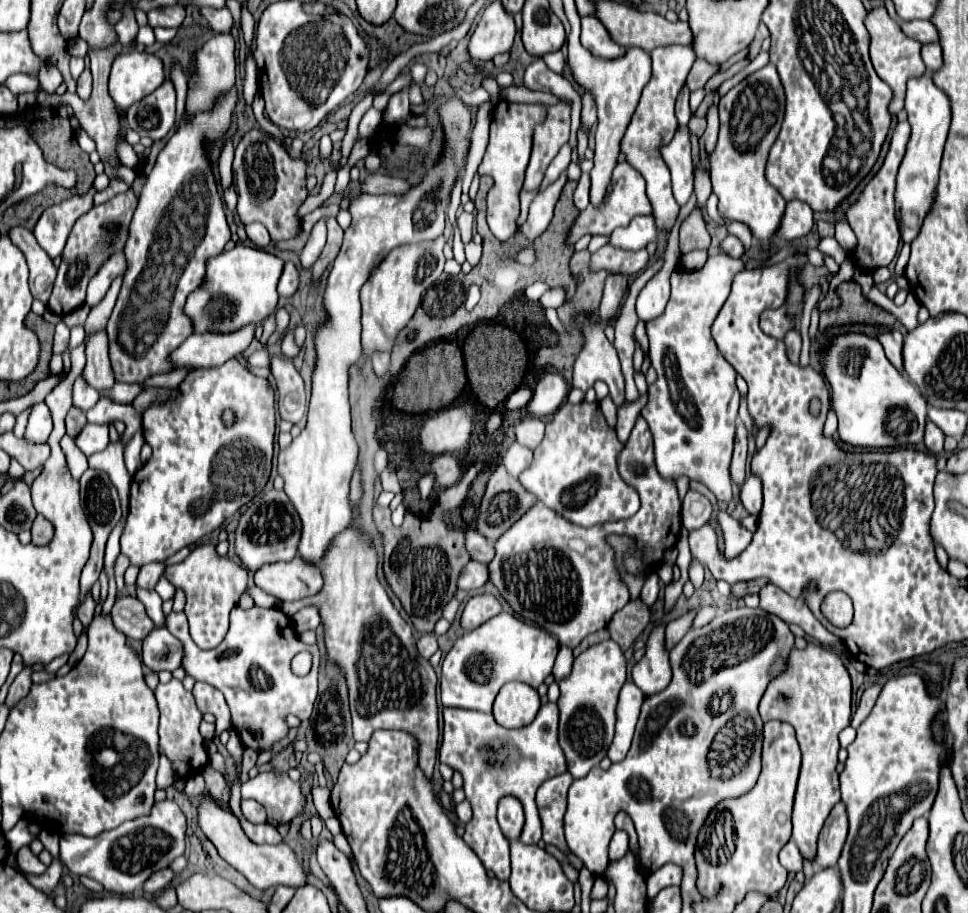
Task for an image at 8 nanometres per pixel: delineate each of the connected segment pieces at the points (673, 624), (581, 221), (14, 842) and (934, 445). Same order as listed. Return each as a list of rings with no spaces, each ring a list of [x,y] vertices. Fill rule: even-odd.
[[[699,607],[697,609],[689,609],[679,619],[667,623],[667,649],[671,649],[691,629],[691,623],[693,623],[693,619],[695,619],[697,613],[699,613]]]
[[[621,161],[621,163],[617,163],[617,167],[613,171],[611,187],[607,191],[605,201],[599,207],[587,207],[587,209],[583,209],[579,213],[579,217],[571,225],[571,233],[567,233],[567,245],[571,247],[585,233],[589,233],[589,235],[597,235],[597,233],[599,235],[609,235],[617,227],[627,227],[633,217],[651,215],[651,213],[653,213],[653,209],[651,209],[651,201],[649,201],[649,197],[645,193],[643,175],[633,165],[629,165],[627,161]]]
[[[19,819],[17,825],[5,833],[5,839],[9,843],[9,849],[11,851],[17,851],[21,845],[29,845],[33,839],[37,839],[29,829],[27,829],[27,821],[25,819]]]
[[[927,421],[923,443],[925,443],[925,447],[927,447],[927,451],[929,451],[931,455],[939,455],[939,453],[943,451],[943,439],[945,439],[943,431],[941,431],[935,423]]]

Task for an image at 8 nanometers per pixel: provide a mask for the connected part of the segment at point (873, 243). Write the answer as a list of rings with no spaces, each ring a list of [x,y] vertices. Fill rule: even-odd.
[[[899,121],[891,143],[889,143],[889,151],[887,157],[881,165],[881,169],[873,175],[873,179],[865,185],[865,189],[861,191],[861,195],[857,197],[855,203],[849,205],[849,209],[845,211],[847,215],[847,223],[853,229],[855,237],[857,237],[857,247],[861,253],[867,253],[867,259],[861,259],[861,265],[865,271],[875,271],[879,267],[887,267],[899,247],[899,225],[897,225],[897,217],[895,217],[895,205],[893,205],[893,191],[895,191],[895,175],[897,169],[901,165],[901,159],[905,155],[905,145],[909,141],[909,123],[907,121]]]

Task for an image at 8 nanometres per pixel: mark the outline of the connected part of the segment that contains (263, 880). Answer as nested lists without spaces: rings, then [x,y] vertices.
[[[211,797],[203,799],[199,805],[199,825],[201,825],[203,833],[207,835],[207,839],[217,847],[219,855],[231,867],[235,867],[253,887],[257,887],[257,889],[269,889],[269,887],[279,887],[279,885],[303,887],[309,883],[303,863],[299,861],[297,853],[289,845],[285,845],[285,843],[279,843],[279,845],[251,843],[251,839],[247,839],[247,835],[243,833],[239,819],[227,811],[223,811],[221,807],[217,807],[217,803]]]

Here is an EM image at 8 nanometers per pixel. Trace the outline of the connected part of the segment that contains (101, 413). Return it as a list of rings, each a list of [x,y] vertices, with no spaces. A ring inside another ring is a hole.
[[[105,397],[99,399],[99,403],[87,411],[87,421],[89,423],[109,423],[109,421],[123,421],[126,425],[123,447],[127,445],[135,431],[141,429],[141,415],[133,409],[133,405],[121,405],[115,401],[109,401]],[[126,434],[128,438],[126,438]]]

